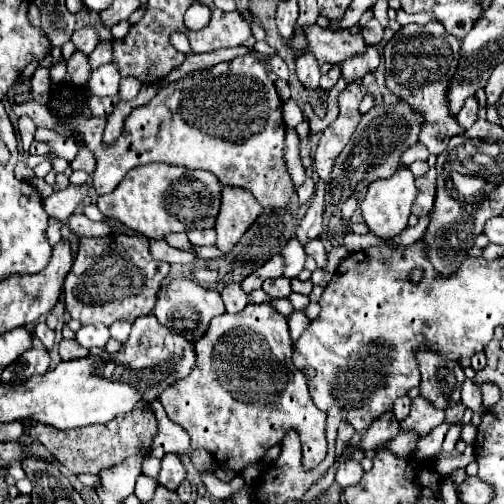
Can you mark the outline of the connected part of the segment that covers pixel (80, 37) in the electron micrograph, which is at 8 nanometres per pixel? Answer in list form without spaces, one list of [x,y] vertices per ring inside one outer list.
[[[83,26],[81,30],[75,30],[71,40],[75,42],[77,50],[81,50],[83,54],[91,54],[93,48],[99,44],[99,32],[95,30],[95,26]]]

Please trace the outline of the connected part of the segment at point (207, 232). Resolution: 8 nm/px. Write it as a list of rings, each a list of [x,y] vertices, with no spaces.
[[[205,228],[205,230],[193,230],[187,232],[189,242],[197,246],[213,246],[215,244],[215,228]]]

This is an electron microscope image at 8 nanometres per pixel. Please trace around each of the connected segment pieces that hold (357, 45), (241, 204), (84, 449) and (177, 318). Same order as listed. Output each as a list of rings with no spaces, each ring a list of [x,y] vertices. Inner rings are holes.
[[[313,24],[305,28],[305,52],[311,52],[319,64],[341,64],[349,56],[365,50],[361,34],[349,34],[347,30],[329,30]]]
[[[221,188],[221,210],[217,216],[217,248],[229,252],[233,244],[247,232],[247,228],[261,214],[261,204],[257,204],[251,192],[245,188]]]
[[[135,404],[133,412],[115,416],[109,424],[93,424],[75,430],[57,430],[45,424],[35,424],[29,428],[29,436],[41,442],[73,474],[97,474],[101,468],[113,468],[117,462],[123,462],[126,456],[145,450],[149,446],[149,438],[155,434],[157,420],[149,404]]]
[[[173,280],[167,290],[159,292],[159,300],[155,306],[155,316],[161,324],[165,324],[173,334],[185,336],[189,342],[197,342],[205,330],[209,328],[209,320],[213,316],[219,316],[225,312],[223,300],[219,296],[219,292],[203,288],[191,280]]]

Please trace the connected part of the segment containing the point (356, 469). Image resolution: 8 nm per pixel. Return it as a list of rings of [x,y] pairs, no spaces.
[[[343,462],[337,470],[337,484],[341,488],[347,488],[351,484],[357,484],[363,476],[363,466],[359,462]]]

